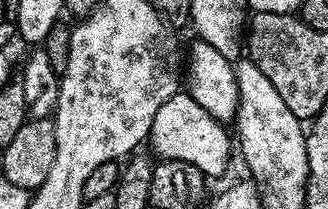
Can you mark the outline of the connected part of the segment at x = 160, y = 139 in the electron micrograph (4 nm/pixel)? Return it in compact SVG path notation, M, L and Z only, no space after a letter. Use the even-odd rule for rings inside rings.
M185 91L174 93L157 111L153 119L149 149L156 158L165 161L188 161L203 172L204 178L219 177L227 169L233 153L233 137L227 134L228 126L213 119L197 99Z

